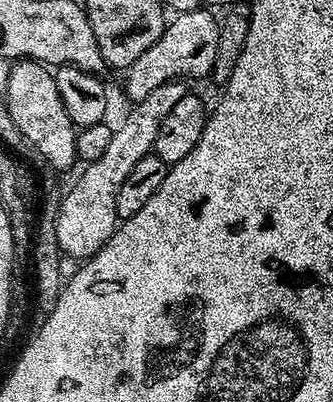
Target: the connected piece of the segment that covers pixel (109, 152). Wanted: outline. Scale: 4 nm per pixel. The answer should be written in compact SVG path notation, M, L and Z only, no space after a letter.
M172 80L163 86L158 86L155 90L151 90L151 94L147 94L147 98L136 101L132 105L133 109L122 118L121 125L116 125L113 128L111 143L103 149L102 156L98 160L88 161L82 167L85 169L78 174L77 181L70 186L69 193L66 191L62 195L55 234L61 251L66 257L74 256L77 262L84 262L90 256L94 256L113 237L113 233L119 227L119 217L115 210L115 198L119 195L119 186L123 186L123 182L127 179L127 174L131 174L135 162L139 162L139 158L152 153L155 137L159 135L159 122L163 122L163 118L167 118L167 113L179 103L179 98L183 98L187 94L187 88L184 88L183 85L184 83L181 80Z

